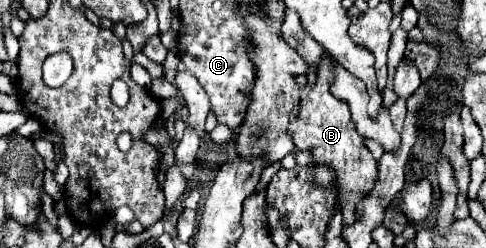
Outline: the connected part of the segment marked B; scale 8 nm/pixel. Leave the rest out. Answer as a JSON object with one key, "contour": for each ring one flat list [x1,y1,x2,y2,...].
{"contour":[[325,57,325,59,321,59,321,67,317,71,317,83,313,87,305,87,305,91,301,93,297,119,293,119,293,123,289,123,289,135,293,135,293,143,299,151,311,151,313,165,333,167,333,173,335,173,333,187,337,185,337,197,341,203,343,223,345,223,345,227,349,227,357,221,357,203,363,199,363,195,369,195,369,191,373,189,373,183,377,179,377,161,371,157,371,153,363,145,361,135,355,131,355,123,351,119,351,111,347,107,347,103,341,103,339,99,335,99,329,93,331,81,333,81,333,67,331,67,331,59]]}

